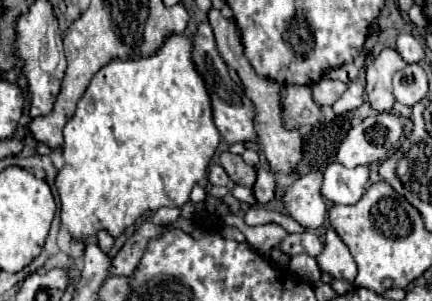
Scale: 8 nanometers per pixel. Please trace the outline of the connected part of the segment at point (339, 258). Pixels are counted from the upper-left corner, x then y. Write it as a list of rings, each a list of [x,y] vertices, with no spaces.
[[[335,229],[327,231],[325,249],[317,257],[317,263],[319,263],[321,271],[331,273],[337,279],[353,281],[355,275],[357,275],[357,265],[355,265],[351,253],[349,253],[349,247],[343,243],[343,239],[339,239]]]

